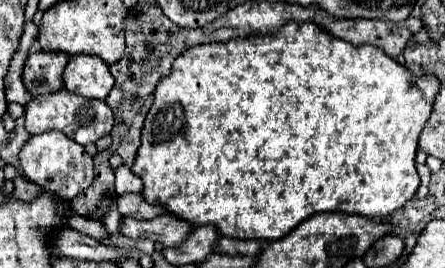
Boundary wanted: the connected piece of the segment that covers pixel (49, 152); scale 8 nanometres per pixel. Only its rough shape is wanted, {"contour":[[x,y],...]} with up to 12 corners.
{"contour":[[59,131],[29,137],[23,175],[71,201],[93,159]]}

